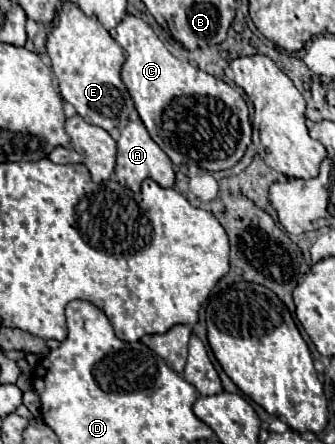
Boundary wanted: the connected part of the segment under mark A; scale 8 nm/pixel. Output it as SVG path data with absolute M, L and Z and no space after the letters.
M133 121L127 123L121 131L121 137L117 141L117 167L115 167L115 175L119 177L119 169L125 181L125 187L129 187L131 191L137 193L137 189L141 187L143 179L153 179L155 183L159 183L161 187L173 187L175 183L175 173L173 173L173 163L171 159L165 155L165 151L149 137L145 125L141 121Z

